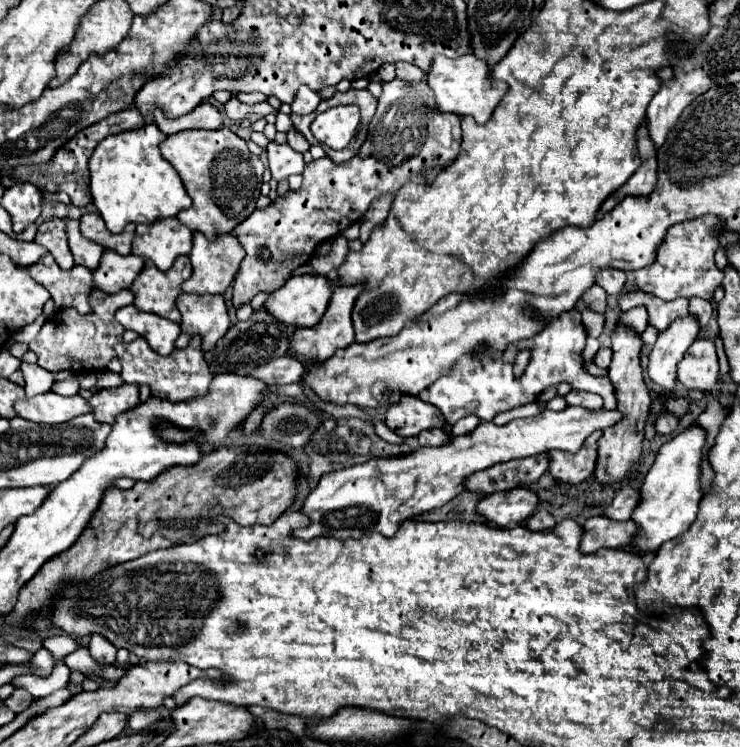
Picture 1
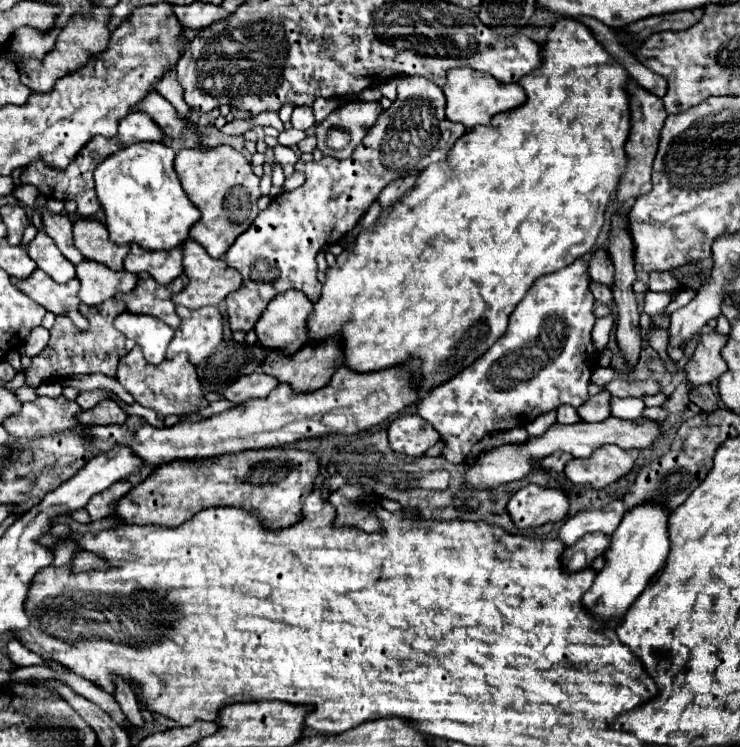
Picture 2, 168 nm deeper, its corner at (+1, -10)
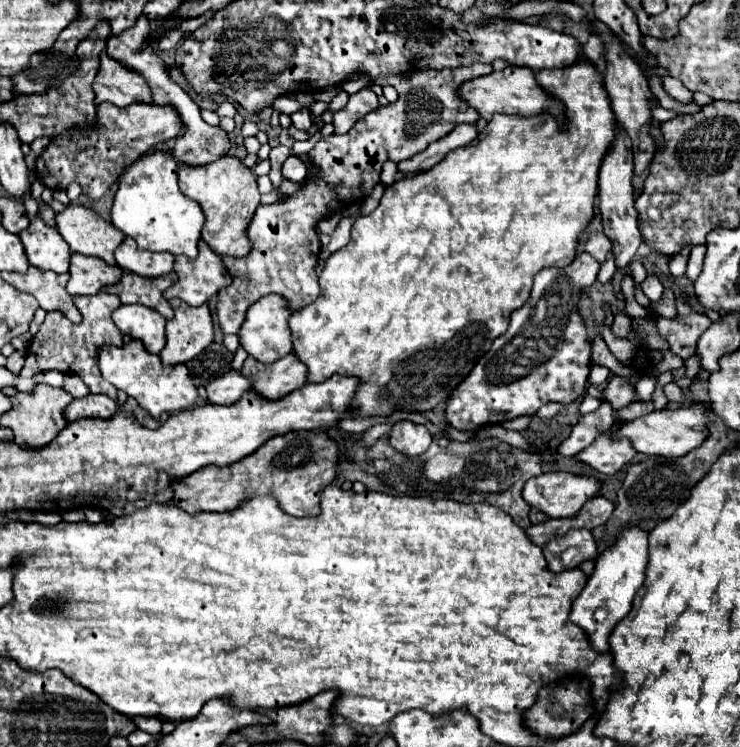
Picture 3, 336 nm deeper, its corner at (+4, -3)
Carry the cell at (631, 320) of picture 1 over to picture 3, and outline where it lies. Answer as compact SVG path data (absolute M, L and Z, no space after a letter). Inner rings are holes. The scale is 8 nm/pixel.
M681 249L681 253L677 253L671 263L669 263L669 271L673 277L679 277L685 273L687 269L687 259L689 259L689 249Z

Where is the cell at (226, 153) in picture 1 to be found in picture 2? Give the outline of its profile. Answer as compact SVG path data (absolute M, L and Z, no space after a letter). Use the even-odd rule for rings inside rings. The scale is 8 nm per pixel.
M226 144L212 148L184 148L176 154L174 170L190 202L202 214L188 232L190 240L202 244L212 258L222 258L260 212L256 204L260 198L260 178L252 172L246 156Z

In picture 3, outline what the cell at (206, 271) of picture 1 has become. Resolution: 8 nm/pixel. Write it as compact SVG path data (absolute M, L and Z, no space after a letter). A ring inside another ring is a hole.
M205 241L199 243L197 259L191 261L185 255L175 257L175 273L179 275L179 281L171 285L163 293L163 297L165 299L179 297L193 307L207 303L219 289L231 283L231 277L225 271L221 257L213 253L209 245L205 245Z

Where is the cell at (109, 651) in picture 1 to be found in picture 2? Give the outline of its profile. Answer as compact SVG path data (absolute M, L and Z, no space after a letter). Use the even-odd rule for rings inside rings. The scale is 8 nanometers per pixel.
M116 680L114 698L120 704L122 712L126 714L126 718L130 720L130 724L134 728L142 728L144 720L140 716L140 710L138 710L138 704L136 704L136 696L134 696L134 692L132 692L132 688L130 688L130 684L126 680Z

